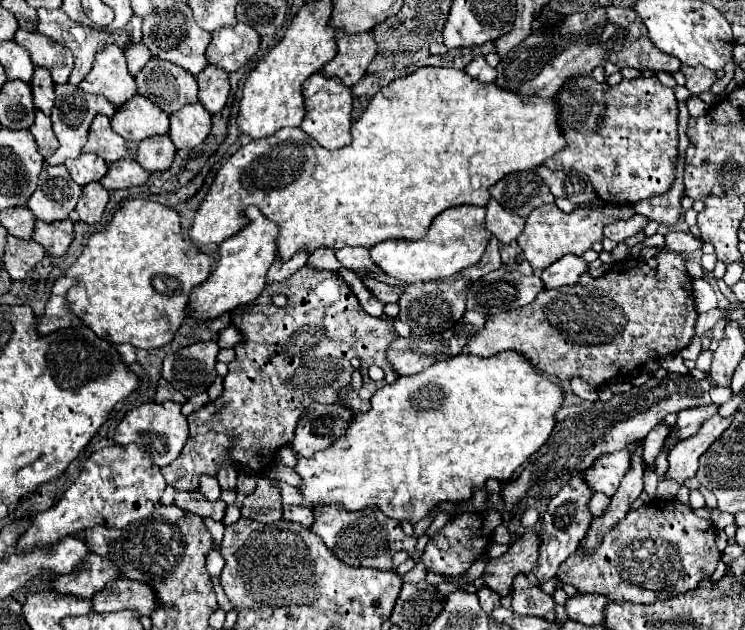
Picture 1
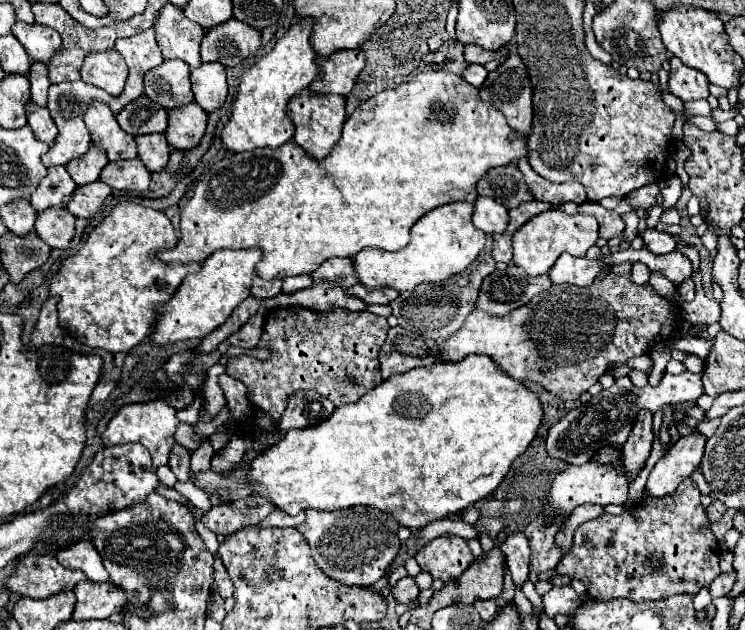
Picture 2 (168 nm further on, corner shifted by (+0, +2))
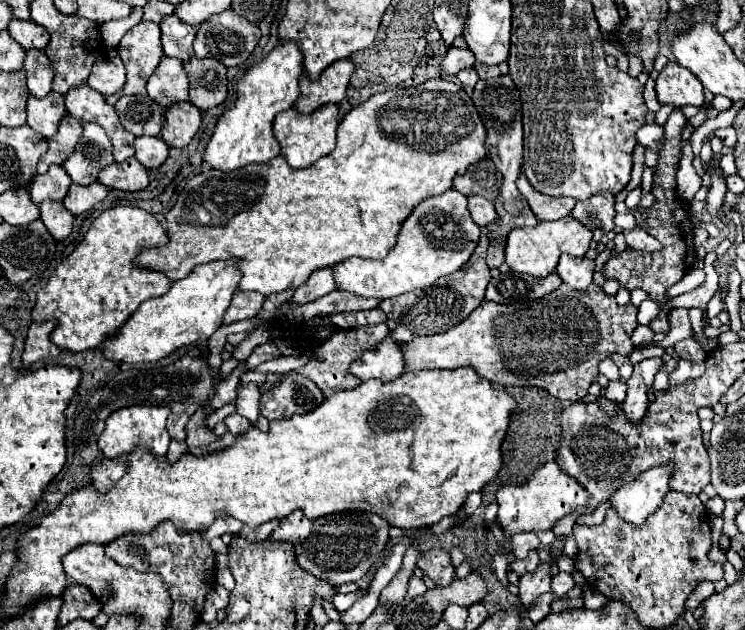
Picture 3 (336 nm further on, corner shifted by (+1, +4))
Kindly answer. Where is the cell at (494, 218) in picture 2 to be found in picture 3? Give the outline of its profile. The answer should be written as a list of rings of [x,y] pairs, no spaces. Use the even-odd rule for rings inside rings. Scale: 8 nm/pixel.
[[[479,195],[469,197],[469,213],[479,227],[485,227],[497,219],[497,211],[495,211],[493,203],[479,197]]]

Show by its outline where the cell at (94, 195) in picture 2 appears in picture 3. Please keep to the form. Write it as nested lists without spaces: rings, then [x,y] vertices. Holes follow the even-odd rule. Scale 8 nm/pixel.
[[[95,181],[91,185],[71,185],[67,197],[63,199],[63,205],[73,213],[73,215],[81,215],[87,209],[91,209],[93,205],[97,205],[101,199],[105,199],[105,195],[109,193],[109,187]]]

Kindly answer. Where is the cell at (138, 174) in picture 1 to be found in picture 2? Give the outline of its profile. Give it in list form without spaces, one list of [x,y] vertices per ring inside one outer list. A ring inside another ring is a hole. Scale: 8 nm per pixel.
[[[124,159],[108,163],[100,173],[100,181],[110,185],[112,189],[146,191],[150,183],[150,171],[140,159]]]

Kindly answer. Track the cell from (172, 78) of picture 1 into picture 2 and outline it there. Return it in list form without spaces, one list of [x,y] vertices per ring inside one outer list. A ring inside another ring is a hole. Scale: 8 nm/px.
[[[166,59],[162,65],[146,73],[144,93],[164,109],[174,109],[192,103],[194,97],[188,73],[190,67],[184,61]]]

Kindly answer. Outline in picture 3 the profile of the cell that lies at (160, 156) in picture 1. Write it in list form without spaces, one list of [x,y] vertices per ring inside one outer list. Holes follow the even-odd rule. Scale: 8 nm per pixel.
[[[137,137],[135,139],[135,157],[145,169],[157,169],[165,163],[169,147],[161,137]]]

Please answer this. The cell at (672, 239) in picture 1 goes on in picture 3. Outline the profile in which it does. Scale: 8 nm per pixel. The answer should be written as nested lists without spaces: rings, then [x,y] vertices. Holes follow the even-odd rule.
[[[635,227],[631,231],[623,231],[623,235],[625,235],[625,241],[627,241],[627,247],[629,249],[649,251],[649,253],[659,251],[659,245],[661,243],[653,235],[647,235],[647,231],[641,229],[641,227]]]

